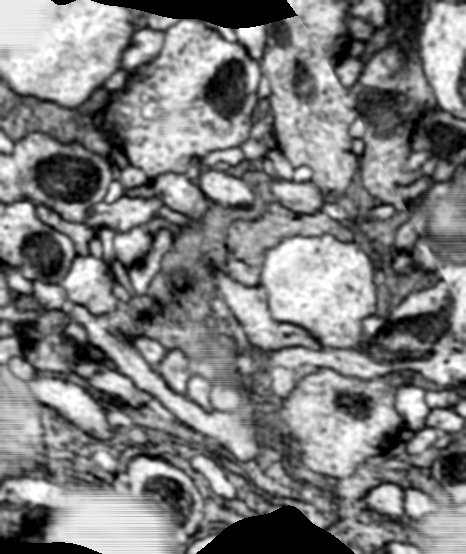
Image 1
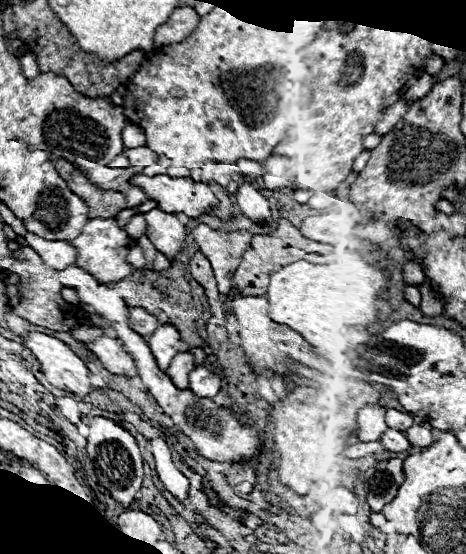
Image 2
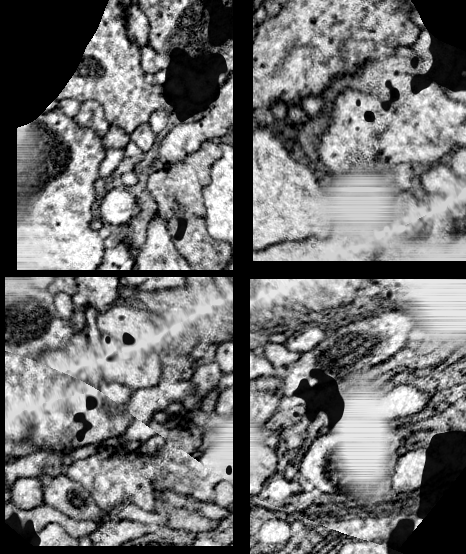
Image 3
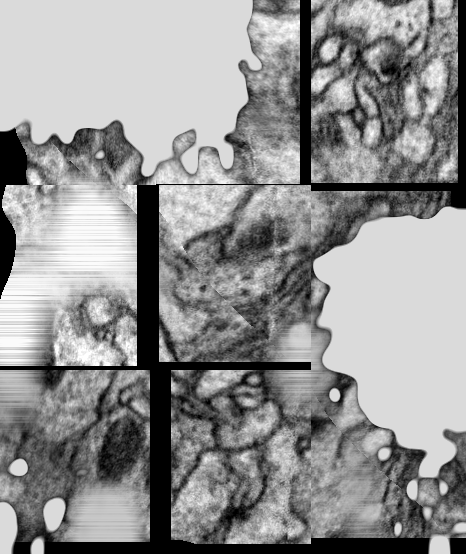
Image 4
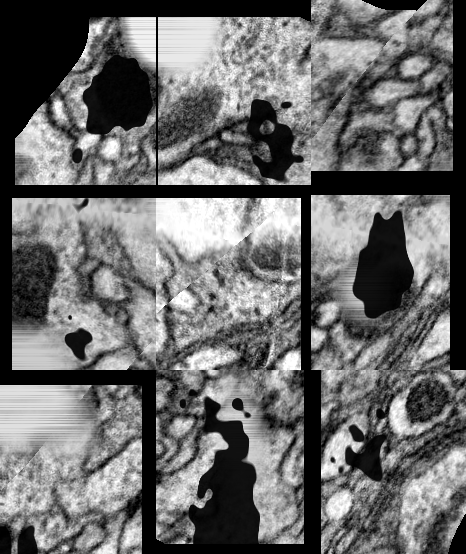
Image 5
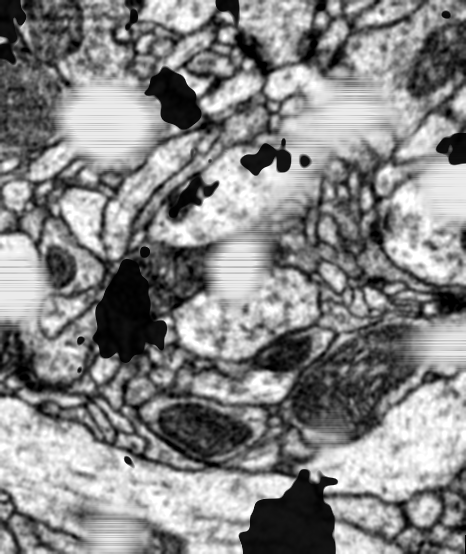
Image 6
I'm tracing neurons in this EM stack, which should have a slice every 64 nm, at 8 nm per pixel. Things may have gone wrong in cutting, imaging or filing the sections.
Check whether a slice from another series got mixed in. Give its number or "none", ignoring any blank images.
6

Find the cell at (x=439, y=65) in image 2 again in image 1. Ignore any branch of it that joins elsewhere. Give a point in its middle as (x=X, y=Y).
(x=359, y=30)

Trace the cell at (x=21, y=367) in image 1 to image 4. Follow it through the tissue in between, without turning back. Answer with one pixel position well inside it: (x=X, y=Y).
(x=353, y=459)

